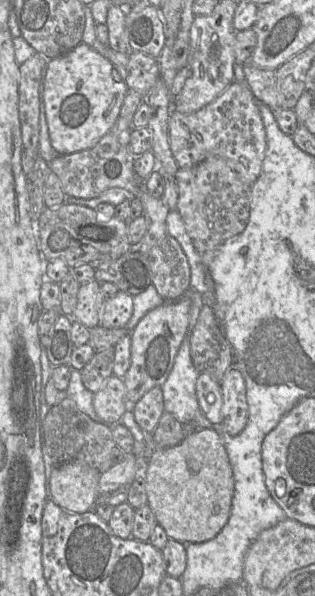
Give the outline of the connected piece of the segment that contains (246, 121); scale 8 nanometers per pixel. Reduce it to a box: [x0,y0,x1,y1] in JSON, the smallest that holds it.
[168,81,267,185]

